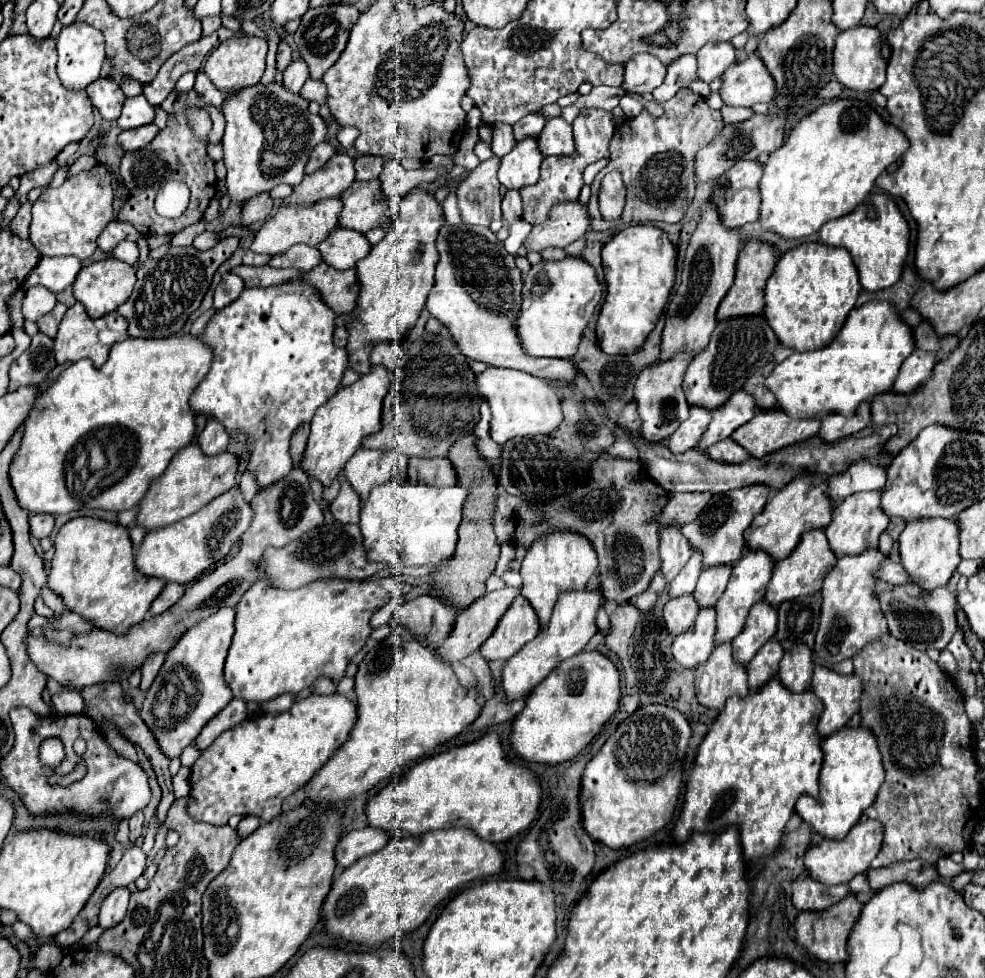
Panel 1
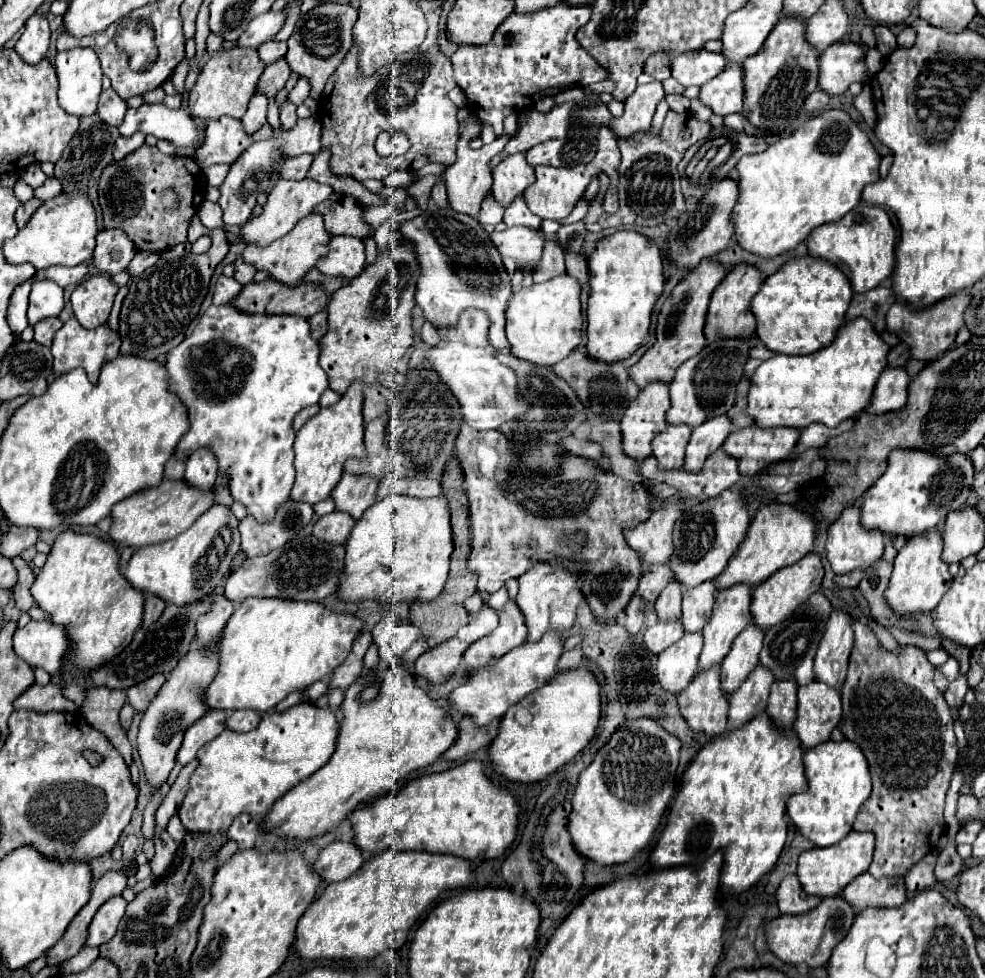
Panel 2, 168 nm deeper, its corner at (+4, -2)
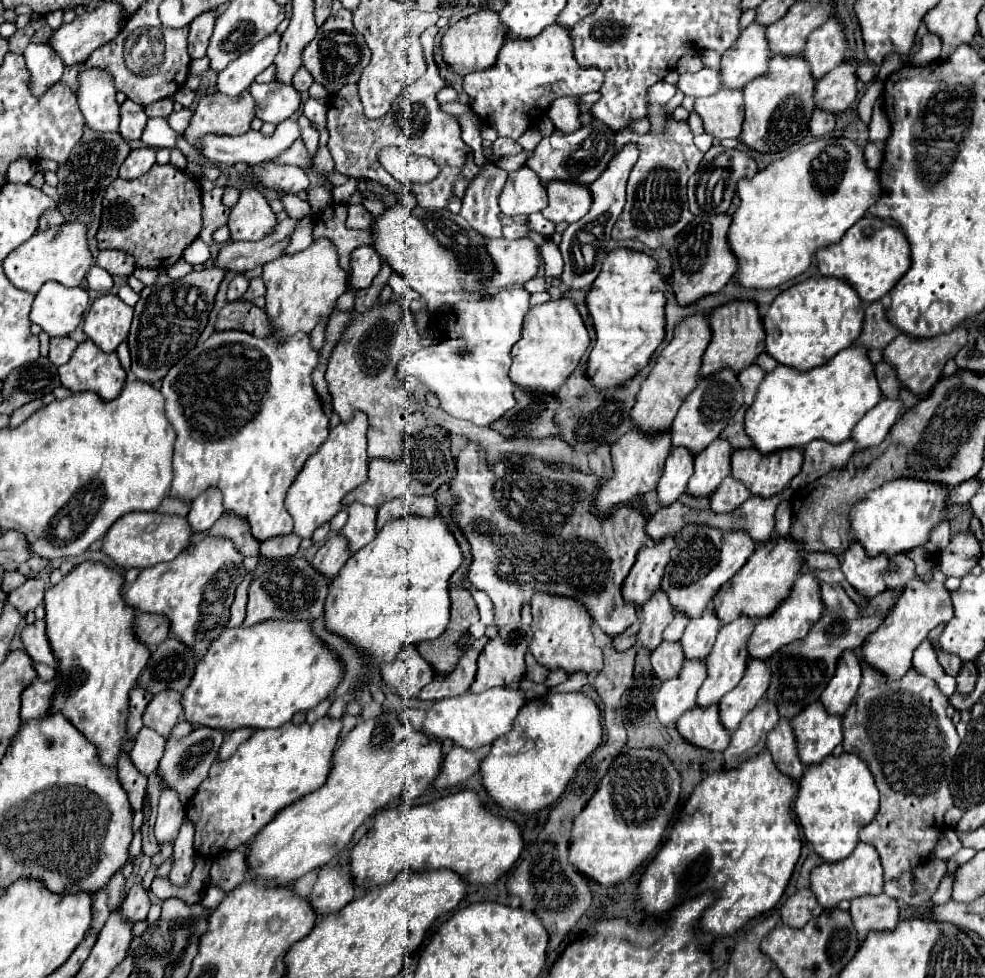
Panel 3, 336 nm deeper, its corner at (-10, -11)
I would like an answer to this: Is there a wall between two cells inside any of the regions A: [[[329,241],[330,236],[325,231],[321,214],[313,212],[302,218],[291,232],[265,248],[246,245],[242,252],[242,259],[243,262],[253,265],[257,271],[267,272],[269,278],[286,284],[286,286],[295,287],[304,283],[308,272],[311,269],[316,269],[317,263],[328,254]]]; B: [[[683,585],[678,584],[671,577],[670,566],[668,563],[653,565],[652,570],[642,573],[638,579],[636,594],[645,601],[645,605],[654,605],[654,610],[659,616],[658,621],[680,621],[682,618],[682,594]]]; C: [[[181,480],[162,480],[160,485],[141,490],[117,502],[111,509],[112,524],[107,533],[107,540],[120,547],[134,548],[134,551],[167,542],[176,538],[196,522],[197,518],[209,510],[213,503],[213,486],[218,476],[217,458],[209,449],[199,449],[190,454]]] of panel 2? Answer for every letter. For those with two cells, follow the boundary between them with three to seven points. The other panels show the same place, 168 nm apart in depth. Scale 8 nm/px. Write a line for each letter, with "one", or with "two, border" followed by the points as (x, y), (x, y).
A: one
B: two, border (673, 580), (658, 594), (654, 604)
C: two, border (182, 478), (187, 484), (202, 492), (211, 490)

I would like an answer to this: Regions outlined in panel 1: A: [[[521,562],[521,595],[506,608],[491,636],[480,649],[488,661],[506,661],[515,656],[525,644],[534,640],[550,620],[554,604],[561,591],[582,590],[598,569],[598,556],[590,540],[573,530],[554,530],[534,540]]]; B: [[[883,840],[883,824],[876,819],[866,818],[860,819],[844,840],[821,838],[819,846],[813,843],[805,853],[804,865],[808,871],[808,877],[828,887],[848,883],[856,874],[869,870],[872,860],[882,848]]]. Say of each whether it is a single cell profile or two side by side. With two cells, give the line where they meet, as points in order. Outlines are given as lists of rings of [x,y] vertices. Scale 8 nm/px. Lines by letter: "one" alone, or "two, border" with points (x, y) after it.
A: two, border (521, 595), (528, 601), (542, 626)
B: one

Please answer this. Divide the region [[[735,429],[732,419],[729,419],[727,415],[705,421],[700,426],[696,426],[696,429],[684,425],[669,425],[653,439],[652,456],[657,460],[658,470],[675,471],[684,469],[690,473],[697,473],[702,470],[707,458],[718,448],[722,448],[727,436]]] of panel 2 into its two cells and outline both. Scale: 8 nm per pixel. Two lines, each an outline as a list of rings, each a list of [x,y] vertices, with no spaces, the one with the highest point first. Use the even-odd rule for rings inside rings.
[[[727,415],[710,419],[696,426],[696,429],[692,429],[682,469],[690,473],[700,472],[707,458],[718,448],[722,448],[727,436],[735,429],[732,419]]]
[[[669,425],[655,436],[652,442],[652,456],[657,460],[658,470],[682,469],[691,432],[689,426]]]

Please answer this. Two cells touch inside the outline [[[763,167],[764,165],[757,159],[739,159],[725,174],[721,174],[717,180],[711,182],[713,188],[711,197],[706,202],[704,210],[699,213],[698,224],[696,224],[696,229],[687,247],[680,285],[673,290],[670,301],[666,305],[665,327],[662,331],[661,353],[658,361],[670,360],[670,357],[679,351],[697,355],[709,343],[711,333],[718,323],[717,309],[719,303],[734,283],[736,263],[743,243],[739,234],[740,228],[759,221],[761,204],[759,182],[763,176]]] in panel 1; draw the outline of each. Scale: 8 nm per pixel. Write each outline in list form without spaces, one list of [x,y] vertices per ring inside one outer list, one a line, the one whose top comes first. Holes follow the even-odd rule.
[[[739,159],[725,174],[711,182],[712,192],[710,199],[721,215],[721,221],[728,228],[740,229],[746,224],[759,221],[761,193],[759,182],[763,176],[764,165],[757,159]]]
[[[711,199],[706,202],[706,207],[699,213],[698,224],[696,224],[696,229],[687,247],[680,285],[673,290],[670,301],[668,301],[668,305],[666,305],[664,313],[665,327],[662,331],[661,353],[658,361],[670,360],[670,357],[673,357],[674,353],[679,351],[697,355],[699,352],[702,352],[702,349],[706,348],[711,333],[718,323],[717,309],[719,308],[719,303],[723,300],[724,296],[727,295],[729,288],[731,288],[734,283],[736,263],[743,243],[739,231],[740,229],[728,228],[726,224],[721,221],[721,215]]]

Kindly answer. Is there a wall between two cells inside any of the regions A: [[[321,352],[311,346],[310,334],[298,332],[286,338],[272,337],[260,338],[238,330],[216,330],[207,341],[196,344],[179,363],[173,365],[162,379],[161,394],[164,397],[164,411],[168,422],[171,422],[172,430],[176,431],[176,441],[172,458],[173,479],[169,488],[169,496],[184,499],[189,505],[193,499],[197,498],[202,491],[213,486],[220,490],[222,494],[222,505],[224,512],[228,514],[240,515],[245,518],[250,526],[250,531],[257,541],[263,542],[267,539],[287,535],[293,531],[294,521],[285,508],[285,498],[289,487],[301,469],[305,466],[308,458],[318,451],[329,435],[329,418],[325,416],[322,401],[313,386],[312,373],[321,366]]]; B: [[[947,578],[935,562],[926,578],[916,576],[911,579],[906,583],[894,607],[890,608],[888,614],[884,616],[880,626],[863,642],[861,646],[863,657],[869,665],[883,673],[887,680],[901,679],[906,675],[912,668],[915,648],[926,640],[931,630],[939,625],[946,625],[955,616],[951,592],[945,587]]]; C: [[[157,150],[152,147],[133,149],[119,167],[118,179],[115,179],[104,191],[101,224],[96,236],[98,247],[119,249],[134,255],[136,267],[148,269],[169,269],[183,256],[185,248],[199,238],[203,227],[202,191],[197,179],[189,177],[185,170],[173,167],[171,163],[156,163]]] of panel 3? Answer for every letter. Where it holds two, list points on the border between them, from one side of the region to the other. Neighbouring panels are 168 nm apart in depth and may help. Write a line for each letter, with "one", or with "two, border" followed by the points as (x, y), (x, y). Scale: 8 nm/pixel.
A: one
B: one
C: two, border (155, 162), (146, 173), (136, 178), (118, 178)

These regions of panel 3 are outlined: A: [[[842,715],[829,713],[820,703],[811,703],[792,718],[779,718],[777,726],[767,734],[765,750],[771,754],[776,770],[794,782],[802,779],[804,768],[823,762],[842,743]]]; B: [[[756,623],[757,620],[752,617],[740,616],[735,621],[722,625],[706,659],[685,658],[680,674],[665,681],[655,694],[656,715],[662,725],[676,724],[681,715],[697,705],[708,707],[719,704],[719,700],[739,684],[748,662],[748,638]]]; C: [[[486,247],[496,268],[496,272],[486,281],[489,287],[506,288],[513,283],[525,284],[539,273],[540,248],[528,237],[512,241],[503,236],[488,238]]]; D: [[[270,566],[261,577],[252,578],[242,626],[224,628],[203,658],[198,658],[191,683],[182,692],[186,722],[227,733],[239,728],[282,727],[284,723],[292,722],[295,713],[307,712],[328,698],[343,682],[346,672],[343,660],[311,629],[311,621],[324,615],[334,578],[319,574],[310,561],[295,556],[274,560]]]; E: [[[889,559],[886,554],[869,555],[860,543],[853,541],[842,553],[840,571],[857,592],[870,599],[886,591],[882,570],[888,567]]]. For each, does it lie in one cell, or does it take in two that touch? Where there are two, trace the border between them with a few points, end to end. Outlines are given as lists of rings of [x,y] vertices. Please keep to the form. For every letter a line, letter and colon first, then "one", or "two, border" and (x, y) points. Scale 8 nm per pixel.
A: two, border (792, 718), (790, 722), (791, 730), (795, 737), (795, 749), (799, 760), (805, 766)
B: two, border (704, 660), (706, 676), (697, 691), (695, 702), (697, 704)
C: one
D: two, border (310, 622), (270, 618), (267, 621), (259, 621), (253, 625), (242, 626)
E: one

